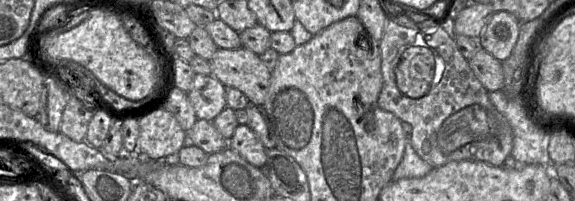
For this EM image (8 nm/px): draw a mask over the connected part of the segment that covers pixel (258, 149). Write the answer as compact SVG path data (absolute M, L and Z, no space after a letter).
M238 124L228 147L257 168L263 168L266 161L266 148L247 125Z

